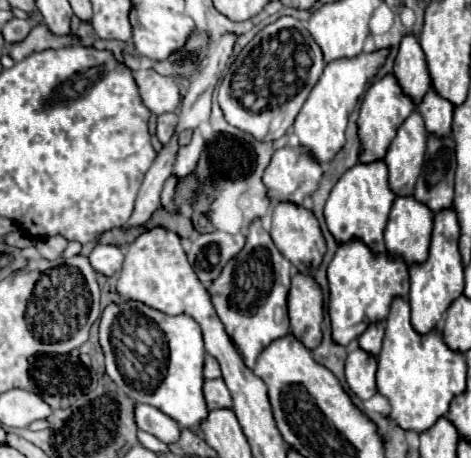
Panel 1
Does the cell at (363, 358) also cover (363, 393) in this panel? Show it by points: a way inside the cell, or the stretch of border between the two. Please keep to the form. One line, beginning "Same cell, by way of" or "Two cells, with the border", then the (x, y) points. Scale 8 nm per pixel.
Same cell, by way of (363, 376)

